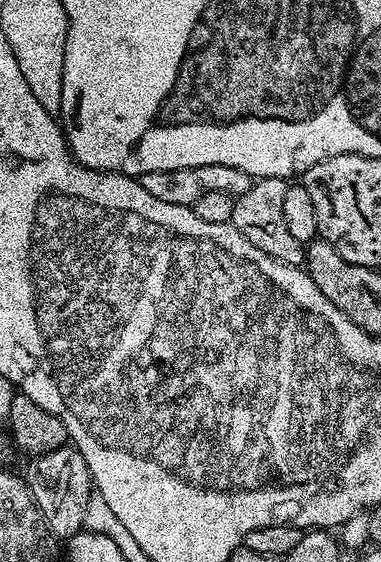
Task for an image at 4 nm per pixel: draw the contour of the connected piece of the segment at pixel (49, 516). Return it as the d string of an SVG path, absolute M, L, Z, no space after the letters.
M68 446L53 450L53 454L36 456L25 471L25 479L49 530L60 541L66 542L71 536L84 531L85 512L93 493L89 466L78 448Z

